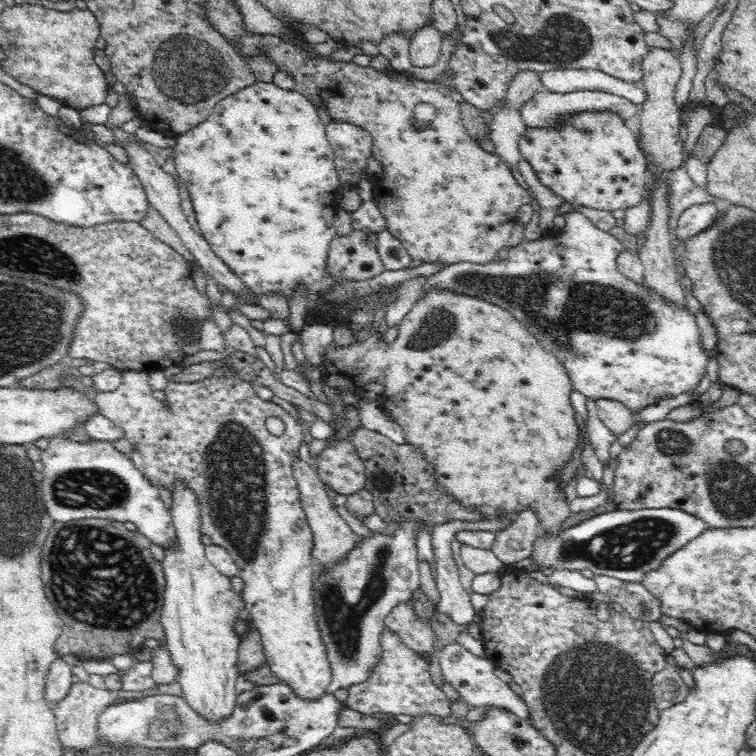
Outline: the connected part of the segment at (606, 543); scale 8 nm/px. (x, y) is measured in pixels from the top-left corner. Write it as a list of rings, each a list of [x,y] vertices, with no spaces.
[[[654,508],[634,513],[607,512],[592,517],[570,532],[555,538],[538,538],[531,556],[533,569],[538,575],[550,574],[552,570],[568,572],[592,572],[609,576],[622,582],[642,582],[644,576],[656,570],[670,554],[688,546],[692,540],[706,533],[711,527],[700,518],[682,510]]]

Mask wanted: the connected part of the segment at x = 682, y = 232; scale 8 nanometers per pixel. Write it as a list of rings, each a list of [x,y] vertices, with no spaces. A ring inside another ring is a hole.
[[[702,204],[702,206],[692,206],[686,212],[682,212],[678,220],[678,228],[675,233],[677,238],[688,240],[692,235],[700,234],[714,225],[720,216],[715,204]]]

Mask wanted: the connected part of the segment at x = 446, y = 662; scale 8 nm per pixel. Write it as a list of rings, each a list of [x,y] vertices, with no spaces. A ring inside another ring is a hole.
[[[462,644],[452,645],[443,652],[440,664],[443,668],[443,678],[454,685],[461,698],[466,699],[472,707],[499,707],[513,712],[524,721],[532,720],[525,702],[520,700],[520,695],[514,692],[509,682],[501,680],[496,675],[497,666],[488,656],[476,655]]]

